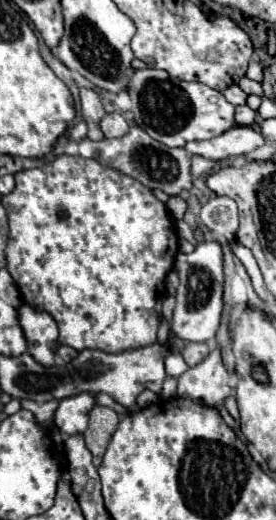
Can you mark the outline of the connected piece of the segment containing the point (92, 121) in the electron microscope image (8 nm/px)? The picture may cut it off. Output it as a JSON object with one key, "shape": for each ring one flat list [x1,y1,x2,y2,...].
{"shape":[[81,87,79,91,81,91,79,97,81,97,81,113,83,113,83,121,89,125,87,137,91,137,91,139,97,141,99,137,103,137,103,133,101,133,101,129,99,129,99,119,105,115,105,109,103,109,103,105,101,105,99,95,97,95,93,89]]}

